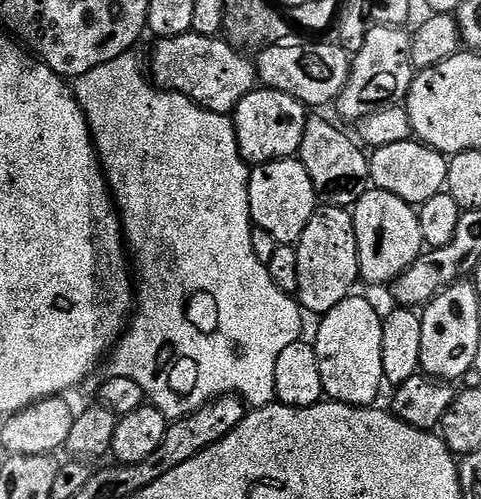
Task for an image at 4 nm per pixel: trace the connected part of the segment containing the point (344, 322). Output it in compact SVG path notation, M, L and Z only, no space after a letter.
M352 295L346 297L333 311L322 314L319 330L313 336L313 344L317 351L317 363L321 363L321 383L324 394L330 400L340 401L346 405L374 406L379 392L385 389L383 368L381 367L381 331L383 317L363 297Z

